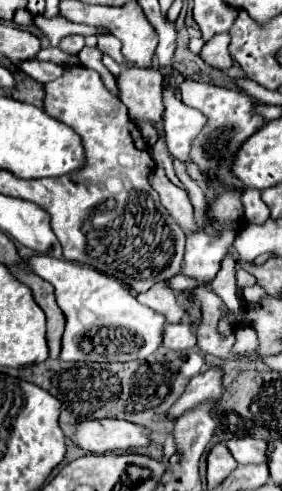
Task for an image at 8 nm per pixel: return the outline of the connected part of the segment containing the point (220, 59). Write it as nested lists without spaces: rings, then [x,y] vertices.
[[[216,34],[200,52],[200,58],[214,70],[228,70],[234,60],[230,56],[230,50],[228,50],[228,44],[230,44],[230,36],[228,34]]]

